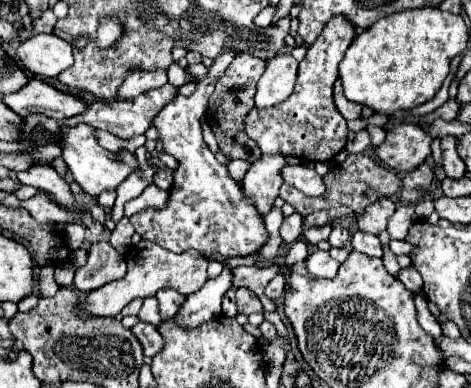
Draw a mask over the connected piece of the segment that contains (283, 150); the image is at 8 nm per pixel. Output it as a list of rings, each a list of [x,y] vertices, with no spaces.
[[[330,19],[322,35],[318,35],[318,39],[308,47],[306,57],[300,63],[292,95],[272,109],[254,107],[250,115],[246,115],[246,133],[260,145],[262,153],[294,155],[304,161],[330,161],[344,149],[348,141],[348,127],[346,119],[342,119],[334,105],[332,85],[338,79],[338,63],[342,61],[354,35],[356,29],[348,19]]]

